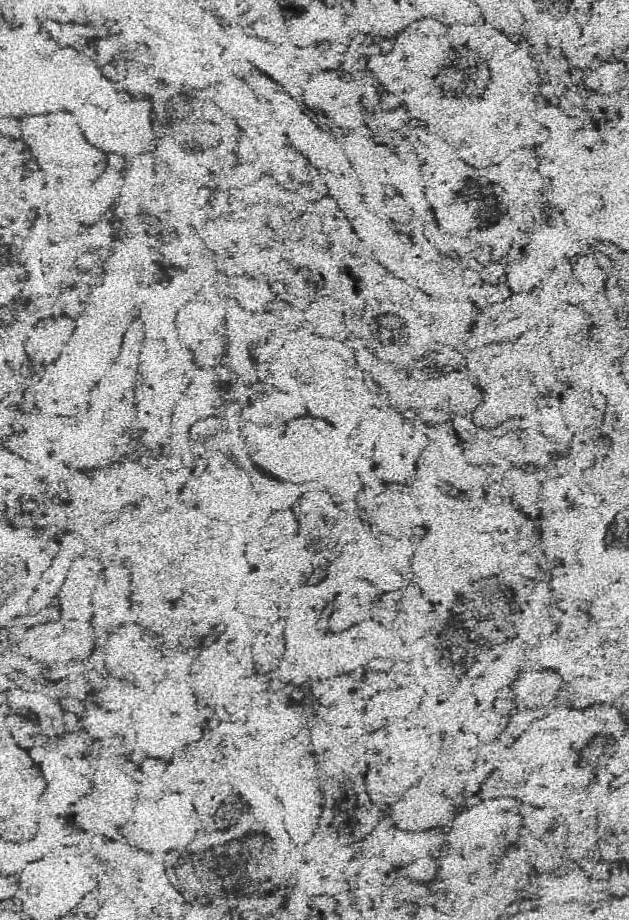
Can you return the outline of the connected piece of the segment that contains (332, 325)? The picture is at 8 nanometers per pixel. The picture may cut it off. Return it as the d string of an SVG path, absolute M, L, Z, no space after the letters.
M320 297L306 311L306 327L322 339L338 339L344 333L344 311L332 297Z

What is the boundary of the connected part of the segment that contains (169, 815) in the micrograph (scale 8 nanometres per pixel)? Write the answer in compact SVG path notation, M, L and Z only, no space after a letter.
M158 757L142 759L136 767L136 773L130 777L134 793L138 797L134 817L126 823L126 829L120 833L128 839L130 847L148 855L164 855L170 851L180 851L192 843L198 835L198 817L188 797L182 793L160 793L160 777L164 773L166 761Z

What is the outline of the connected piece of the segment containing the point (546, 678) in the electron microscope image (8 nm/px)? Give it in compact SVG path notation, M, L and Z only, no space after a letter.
M530 669L522 673L514 687L514 709L520 713L532 713L546 707L562 681L554 669Z

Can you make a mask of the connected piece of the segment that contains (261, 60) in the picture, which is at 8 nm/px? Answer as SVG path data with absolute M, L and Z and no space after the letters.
M351 38L347 41L338 39L336 41L336 50L333 43L325 42L309 47L294 47L294 45L288 45L286 49L278 49L278 47L260 43L260 41L246 41L246 39L240 39L240 41L238 41L238 47L240 47L240 53L242 53L242 55L250 57L250 61L254 61L254 65L258 65L258 69L262 69L262 73L266 73L268 77L272 77L274 81L278 81L292 97L302 99L304 87L306 87L308 79L310 79L316 71L320 71L320 69L340 68L346 56L350 40Z

